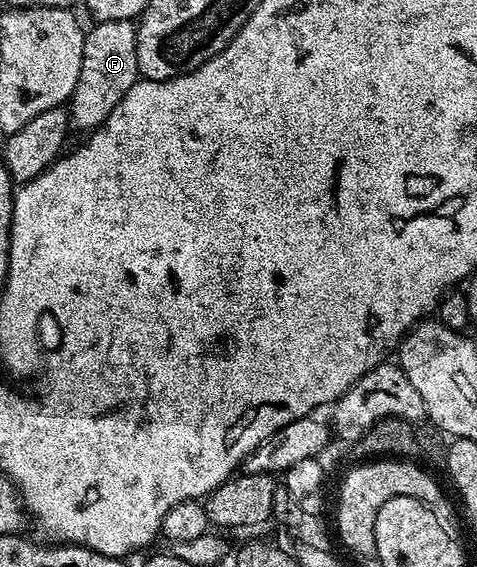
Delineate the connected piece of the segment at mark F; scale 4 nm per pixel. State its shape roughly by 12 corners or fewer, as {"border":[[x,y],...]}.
{"border":[[136,23],[83,35],[70,125],[102,126],[141,78]]}

